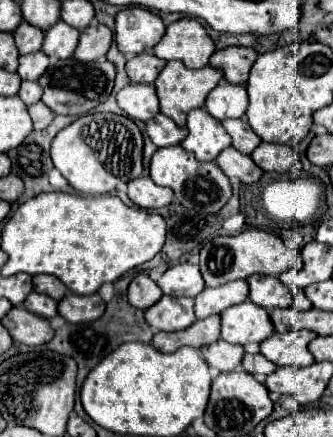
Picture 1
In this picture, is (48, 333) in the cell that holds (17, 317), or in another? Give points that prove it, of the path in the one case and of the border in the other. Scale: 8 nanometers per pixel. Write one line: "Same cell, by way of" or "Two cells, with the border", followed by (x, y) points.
Same cell, by way of (33, 322)

